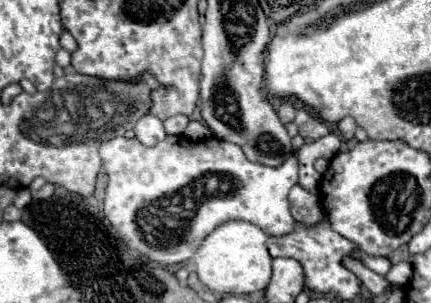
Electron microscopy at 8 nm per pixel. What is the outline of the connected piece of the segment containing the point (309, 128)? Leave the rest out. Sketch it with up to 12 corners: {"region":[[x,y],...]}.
{"region":[[305,110],[297,112],[295,124],[303,138],[327,136],[331,132],[323,120]]}

